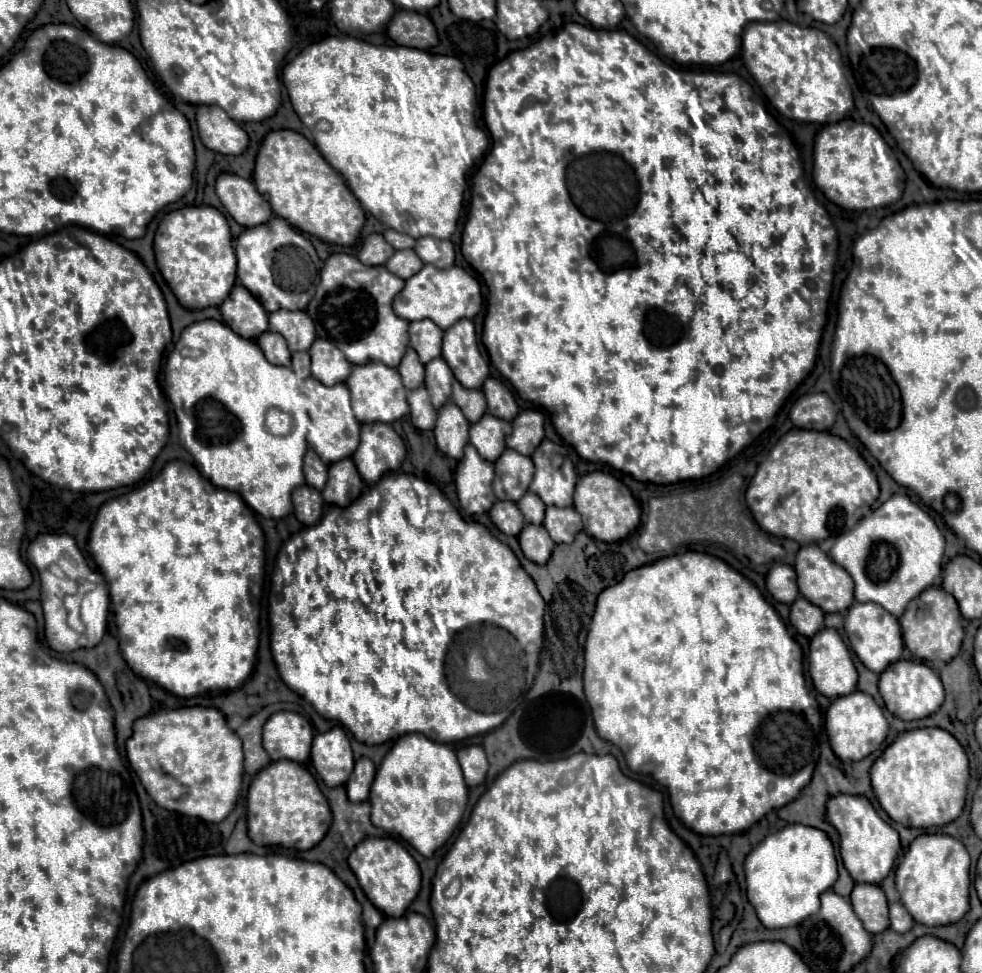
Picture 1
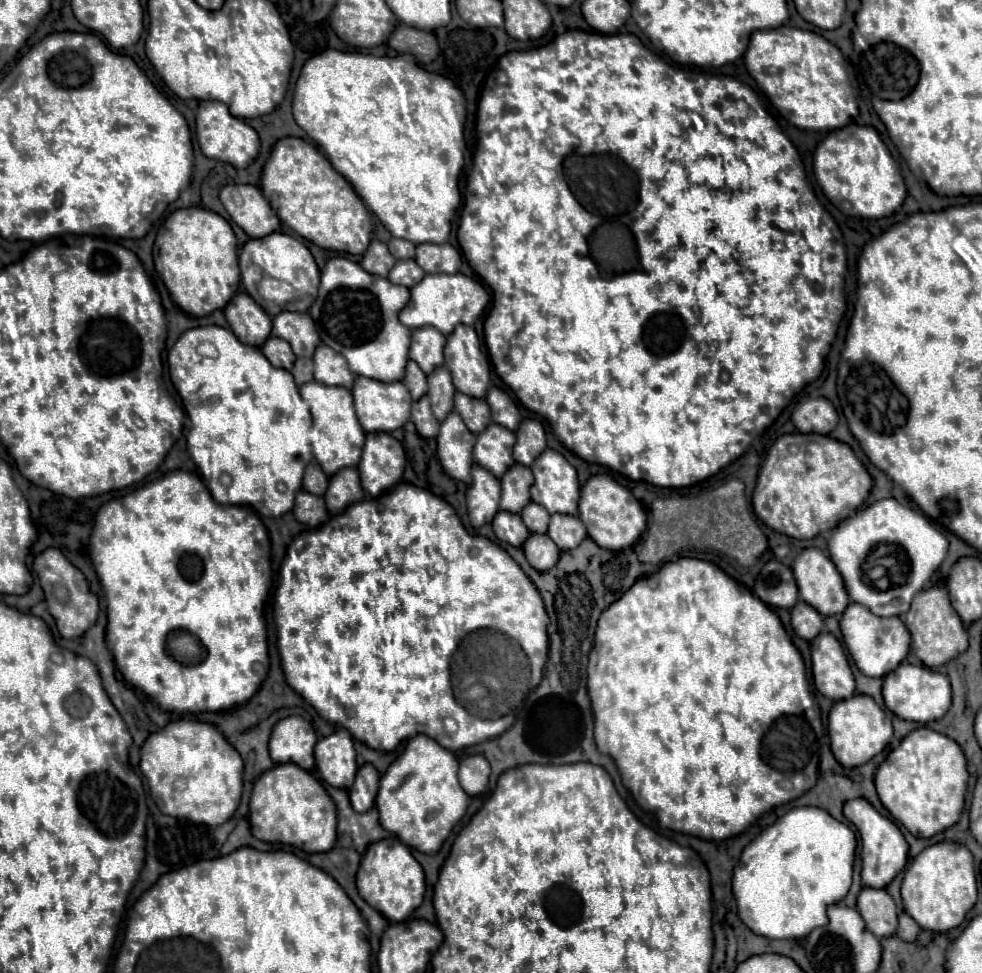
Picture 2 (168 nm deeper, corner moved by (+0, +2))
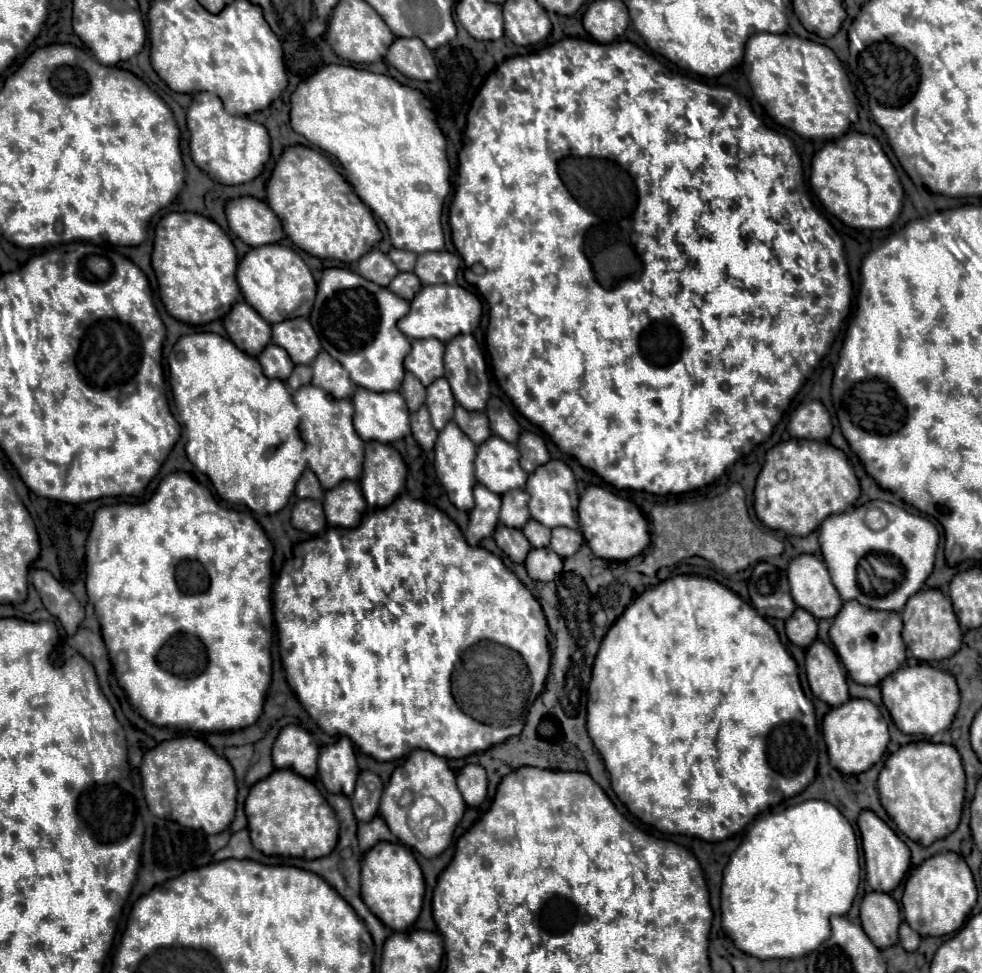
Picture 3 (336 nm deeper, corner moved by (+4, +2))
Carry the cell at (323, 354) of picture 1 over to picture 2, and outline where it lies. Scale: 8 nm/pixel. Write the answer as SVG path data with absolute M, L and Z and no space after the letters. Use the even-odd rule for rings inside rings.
M318 345L314 353L314 379L324 385L336 385L352 389L354 375L348 371L348 363L340 353L328 345Z

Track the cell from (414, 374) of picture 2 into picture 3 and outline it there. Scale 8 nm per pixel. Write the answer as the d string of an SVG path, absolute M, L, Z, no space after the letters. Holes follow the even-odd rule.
M406 373L404 383L400 387L400 393L406 399L410 411L416 411L424 403L424 399L426 399L426 387L412 373Z

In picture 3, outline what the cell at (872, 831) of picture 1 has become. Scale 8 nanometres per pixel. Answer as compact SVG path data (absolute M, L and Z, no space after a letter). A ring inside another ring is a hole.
M864 809L858 815L858 827L862 835L862 849L864 849L864 859L866 859L866 881L874 891L884 891L892 893L892 889L902 881L910 867L910 849L906 843L890 829L886 821L882 821L876 813Z

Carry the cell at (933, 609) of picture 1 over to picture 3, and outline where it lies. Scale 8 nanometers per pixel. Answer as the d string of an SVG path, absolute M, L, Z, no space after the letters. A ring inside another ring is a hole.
M922 589L920 593L912 595L902 611L902 621L904 621L902 639L904 639L906 647L912 651L912 655L920 661L948 659L962 645L962 629L952 611L952 601L940 589ZM908 607L910 607L910 613L908 613ZM908 617L910 617L910 621L908 621Z

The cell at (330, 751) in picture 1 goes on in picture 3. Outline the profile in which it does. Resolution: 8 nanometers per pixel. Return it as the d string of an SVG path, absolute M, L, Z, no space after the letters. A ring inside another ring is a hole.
M340 737L334 745L324 745L320 749L318 775L330 793L344 793L346 797L352 795L358 765L352 741L348 741L348 737Z

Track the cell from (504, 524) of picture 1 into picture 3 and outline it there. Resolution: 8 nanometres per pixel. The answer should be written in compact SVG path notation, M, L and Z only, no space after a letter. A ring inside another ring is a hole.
M506 525L496 527L494 541L516 563L524 563L528 551L532 549L530 541L524 537L524 533L520 529L508 529Z

